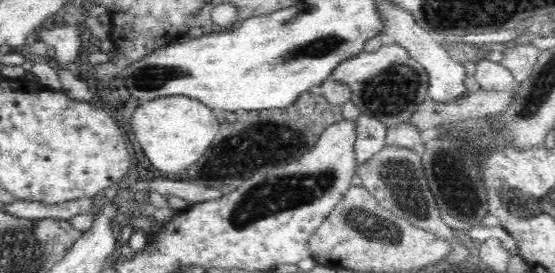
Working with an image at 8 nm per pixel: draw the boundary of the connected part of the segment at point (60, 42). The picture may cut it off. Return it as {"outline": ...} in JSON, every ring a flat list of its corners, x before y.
{"outline":[[54,26,52,30,44,29,38,34,40,41,55,47,53,59,56,60,58,67,62,67,62,69,67,69,70,63,74,63,78,59,78,53,80,53,82,45,80,26]]}

